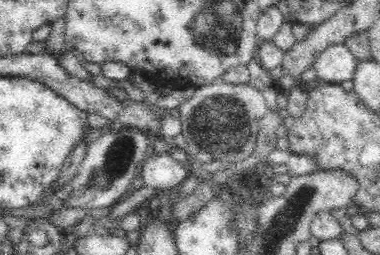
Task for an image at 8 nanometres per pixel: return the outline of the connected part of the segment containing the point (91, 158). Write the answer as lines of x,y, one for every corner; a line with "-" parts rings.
126,125
110,126
94,142
89,143
84,159
78,166
76,175
64,185
58,186
57,190
41,204
30,204
20,208
16,213
20,217
39,218
48,217
58,209
66,207
82,207
87,212
92,209
114,206
118,199
126,193
128,185
132,183
136,169
146,159
148,147
152,137
142,130
136,131

